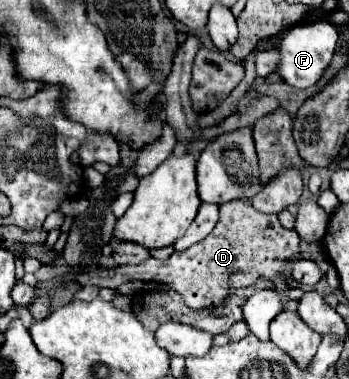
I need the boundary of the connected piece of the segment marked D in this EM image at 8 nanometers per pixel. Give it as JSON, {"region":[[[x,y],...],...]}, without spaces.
{"region":[[[230,202],[230,204],[220,206],[220,220],[218,220],[216,228],[204,240],[196,242],[192,248],[188,248],[184,252],[174,252],[168,260],[148,258],[140,266],[118,266],[114,270],[98,268],[98,270],[82,274],[80,280],[82,280],[82,284],[92,284],[98,288],[118,288],[120,284],[130,282],[130,280],[162,282],[162,284],[168,284],[170,288],[174,288],[184,298],[184,304],[188,308],[204,310],[204,308],[218,308],[230,294],[234,294],[234,290],[238,290],[242,286],[254,286],[258,280],[270,282],[270,270],[278,270],[278,266],[282,262],[296,260],[298,256],[300,256],[300,238],[294,230],[282,228],[282,224],[278,222],[278,216],[274,216],[274,214],[266,216],[264,212],[258,212],[248,202]]]}

